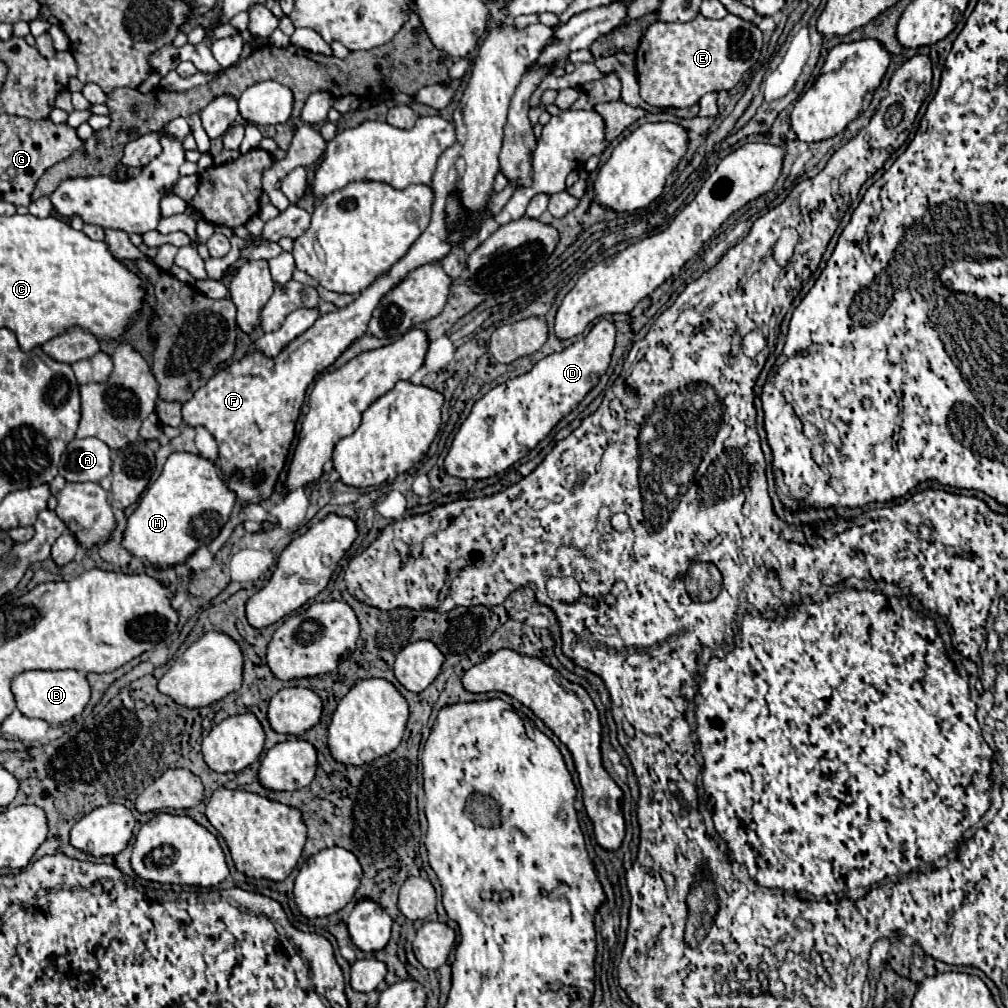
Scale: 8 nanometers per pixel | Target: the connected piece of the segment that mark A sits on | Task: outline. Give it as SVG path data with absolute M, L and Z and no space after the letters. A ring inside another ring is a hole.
M97 437L73 439L61 455L59 475L67 481L101 481L111 471L111 449Z

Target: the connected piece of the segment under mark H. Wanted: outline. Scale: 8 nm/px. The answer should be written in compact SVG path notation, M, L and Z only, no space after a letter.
M173 453L167 459L159 479L145 489L137 509L129 515L121 547L139 559L145 559L155 569L169 569L183 565L197 549L209 545L221 533L223 525L229 521L233 507L235 507L235 495L225 487L217 467L211 461L191 453Z

